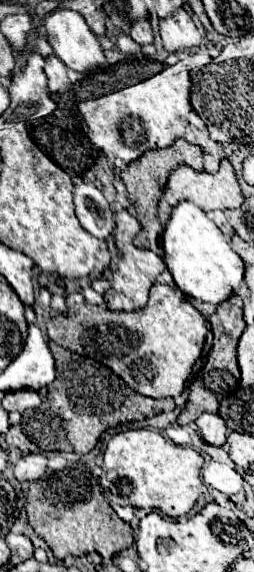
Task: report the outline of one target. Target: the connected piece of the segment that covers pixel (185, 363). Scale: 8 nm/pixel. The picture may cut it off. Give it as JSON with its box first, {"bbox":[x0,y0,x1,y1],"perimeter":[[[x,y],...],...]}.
{"bbox":[46,284,208,398],"perimeter":[[[154,284],[150,290],[150,302],[146,304],[146,308],[132,310],[132,312],[112,312],[104,306],[92,306],[84,300],[80,292],[68,294],[66,306],[68,306],[66,312],[58,312],[46,324],[50,340],[60,342],[70,352],[94,358],[96,362],[102,362],[104,366],[112,368],[132,390],[136,390],[142,396],[176,398],[182,394],[184,384],[192,372],[192,366],[200,358],[200,352],[204,348],[208,326],[204,316],[184,298],[180,290],[164,286],[164,284]]]}

